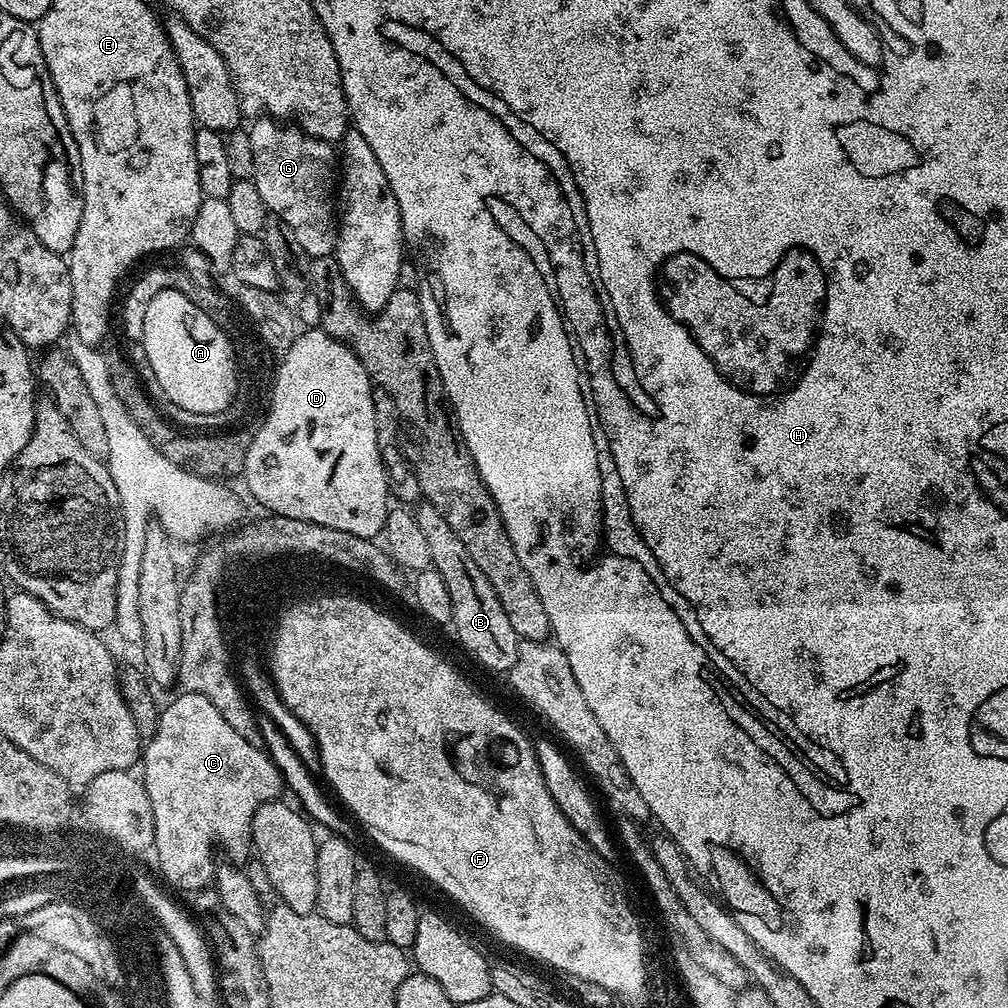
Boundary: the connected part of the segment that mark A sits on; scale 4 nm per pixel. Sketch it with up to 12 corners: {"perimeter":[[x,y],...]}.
{"perimeter":[[188,295],[146,306],[142,343],[166,398],[214,415],[237,351]]}

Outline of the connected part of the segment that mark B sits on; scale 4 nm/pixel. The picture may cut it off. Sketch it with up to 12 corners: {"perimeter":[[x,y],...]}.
{"perimeter":[[414,508],[432,567],[450,590],[451,627],[492,672],[507,674],[520,635],[450,522]]}

